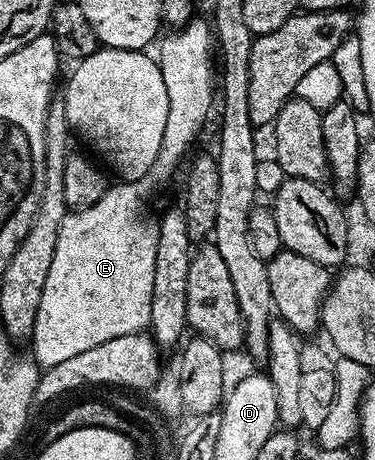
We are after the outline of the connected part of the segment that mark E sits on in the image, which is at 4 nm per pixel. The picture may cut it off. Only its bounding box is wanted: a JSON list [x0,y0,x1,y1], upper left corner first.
[31,18,215,369]

